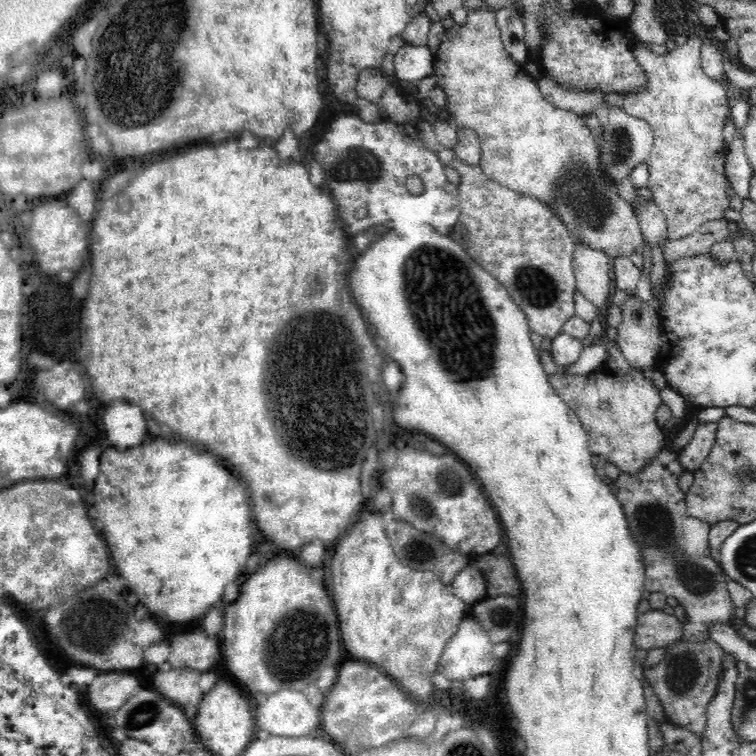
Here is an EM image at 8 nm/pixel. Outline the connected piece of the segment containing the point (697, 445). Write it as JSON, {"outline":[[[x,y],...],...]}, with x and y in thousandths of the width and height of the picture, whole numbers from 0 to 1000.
{"outline":[[[950,558],[923,561],[913,587],[902,598],[894,598],[894,606],[899,616],[907,619],[907,624],[921,624],[929,616],[929,611],[939,601],[939,593],[947,582],[947,571],[950,571]]]}

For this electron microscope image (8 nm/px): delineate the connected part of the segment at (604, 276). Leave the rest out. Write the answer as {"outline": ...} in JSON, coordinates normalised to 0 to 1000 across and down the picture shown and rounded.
{"outline":[[[775,323],[759,325],[759,344],[757,357],[762,365],[765,386],[791,407],[791,415],[807,407],[810,386],[812,386],[812,368],[810,368],[810,341]]]}

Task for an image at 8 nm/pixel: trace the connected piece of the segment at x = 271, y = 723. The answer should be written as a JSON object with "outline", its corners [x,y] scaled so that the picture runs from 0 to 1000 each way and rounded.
{"outline":[[[370,913],[352,923],[339,939],[339,968],[344,974],[402,976],[415,971],[423,939],[407,929],[399,915]]]}

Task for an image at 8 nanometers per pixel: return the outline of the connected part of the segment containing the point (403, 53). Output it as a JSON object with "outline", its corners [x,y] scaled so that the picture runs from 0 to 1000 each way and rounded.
{"outline":[[[534,58],[521,74],[524,103],[534,108],[553,108],[563,101],[571,101],[574,85],[577,85],[577,71],[571,71],[566,58],[563,61]]]}

